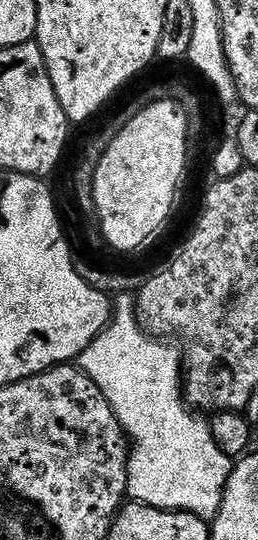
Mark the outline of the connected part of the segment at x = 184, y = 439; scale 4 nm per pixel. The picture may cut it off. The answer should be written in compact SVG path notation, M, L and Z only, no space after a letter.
M117 318L103 329L103 333L100 336L93 338L93 342L77 358L77 367L101 390L101 394L109 402L113 414L119 420L119 425L122 426L130 440L132 448L129 452L129 463L127 465L127 496L132 501L145 504L149 508L162 508L164 512L190 514L200 518L215 517L217 510L221 506L221 498L223 497L227 480L231 476L233 460L232 457L227 456L221 450L221 446L217 446L217 442L211 433L210 423L199 424L199 420L191 420L191 416L187 416L187 412L183 412L183 404L179 404L179 372L175 372L175 356L171 356L171 352L167 352L167 348L159 348L159 344L154 344L150 335L138 325L132 324L130 326L129 323Z

